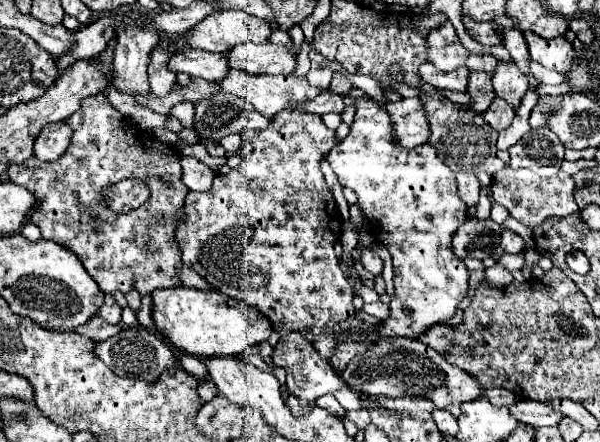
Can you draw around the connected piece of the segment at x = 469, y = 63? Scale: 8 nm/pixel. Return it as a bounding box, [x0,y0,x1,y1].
[428,21,488,71]

